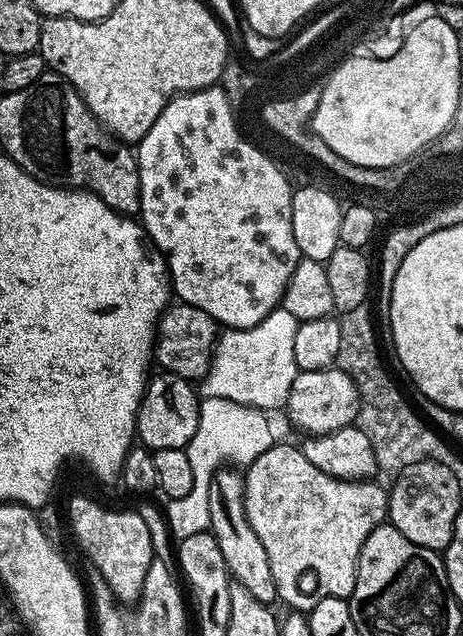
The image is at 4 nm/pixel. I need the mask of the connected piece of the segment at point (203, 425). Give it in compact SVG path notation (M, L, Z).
M206 396L200 400L197 431L184 449L191 473L194 474L194 484L186 496L168 500L165 505L167 523L176 540L186 539L210 528L210 485L224 465L237 463L248 467L273 447L275 436L268 419L268 414L260 408L245 406L229 398Z

